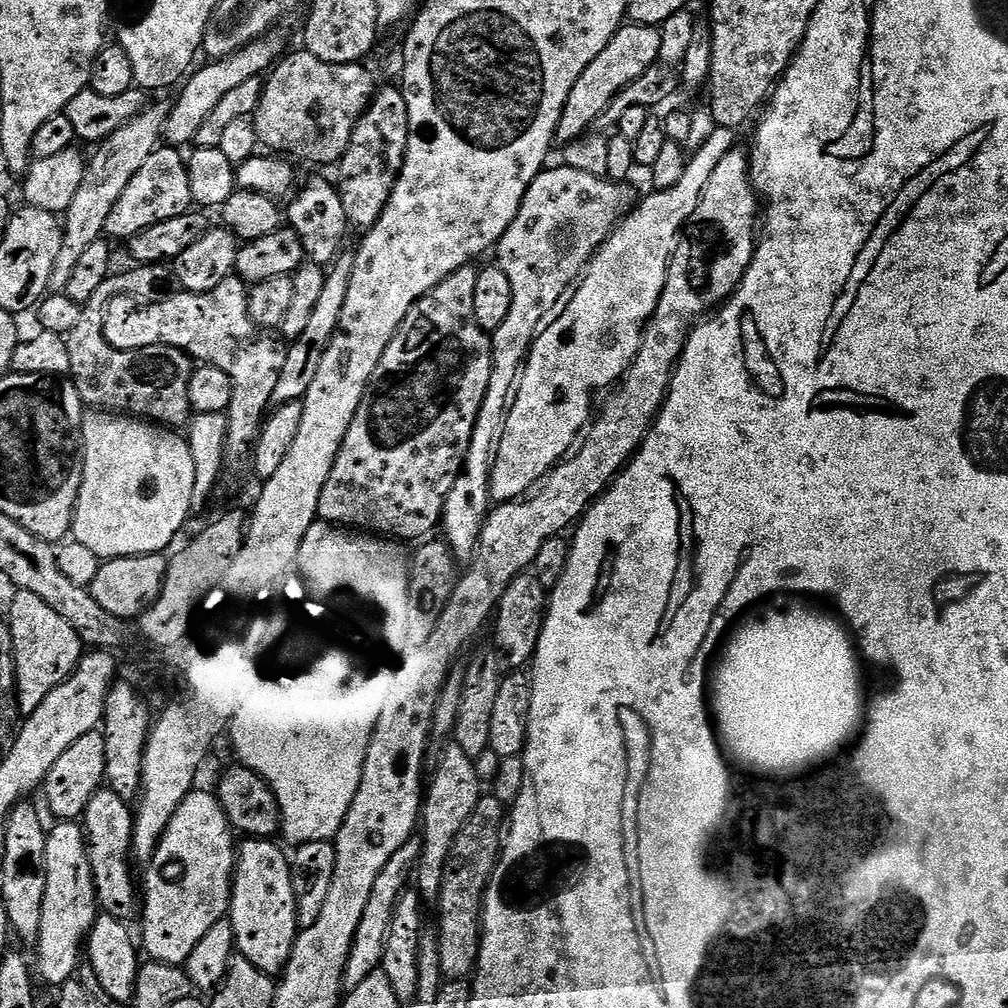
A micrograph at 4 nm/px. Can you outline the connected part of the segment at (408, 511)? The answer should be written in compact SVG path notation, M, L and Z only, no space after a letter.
M469 266L454 270L434 290L430 290L406 314L400 329L394 334L390 346L382 354L378 366L372 375L372 381L364 391L362 402L354 414L354 422L350 422L350 430L346 430L346 438L334 458L334 470L330 470L330 478L326 478L326 486L322 486L322 498L318 498L319 519L328 524L347 526L353 530L367 530L384 538L395 538L400 542L408 540L423 541L437 531L444 515L444 499L450 494L454 482L464 470L466 454L470 450L470 442L474 434L474 426L478 422L478 414L482 410L482 402L486 398L486 390L490 386L492 373L492 337L478 324L474 314L474 290L478 287L479 271Z

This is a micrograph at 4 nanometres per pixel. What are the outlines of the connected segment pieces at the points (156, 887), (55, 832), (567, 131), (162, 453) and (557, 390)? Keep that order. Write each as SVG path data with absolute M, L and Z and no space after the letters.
M193 790L170 818L147 865L148 877L142 880L142 948L160 964L187 965L190 950L202 942L212 926L229 915L238 836L219 799L211 791L200 791Z
M60 822L48 832L46 870L46 898L42 902L42 930L34 945L34 968L39 979L41 976L46 983L59 986L79 973L82 953L98 915L94 874L79 823Z
M631 22L621 26L614 38L610 38L606 50L602 50L602 54L598 54L598 58L594 58L594 62L590 62L586 70L582 70L582 78L578 78L578 82L574 84L574 90L570 92L570 98L562 112L556 140L565 146L583 137L588 132L587 128L599 121L610 102L614 102L616 95L638 78L645 76L650 69L657 67L661 50L659 27Z
M92 410L85 415L82 426L82 451L84 454L84 477L80 483L80 493L76 499L76 513L72 516L71 535L82 546L94 550L94 554L100 556L101 561L117 560L119 556L145 556L151 552L163 553L164 548L172 544L172 539L184 528L188 515L194 512L192 507L192 495L194 494L194 454L190 454L190 446L187 439L179 431L167 426L161 426L155 422L145 422L140 418L133 418L128 414L113 414L108 410Z
M719 126L713 129L712 137L701 146L700 153L689 159L682 182L672 188L653 191L653 196L646 197L641 204L639 201L620 221L616 231L608 237L588 265L586 275L565 303L564 313L536 337L532 351L528 353L528 363L524 366L518 402L514 402L510 410L506 430L500 439L500 449L492 464L493 501L507 502L527 497L573 451L578 437L589 427L594 416L592 395L599 388L608 388L612 383L615 385L635 360L642 346L644 329L662 298L662 290L668 281L668 265L672 263L676 245L694 210L698 210L698 202L704 196L710 174L714 174L718 162L722 162L722 158L726 158L726 154L737 147L737 129Z

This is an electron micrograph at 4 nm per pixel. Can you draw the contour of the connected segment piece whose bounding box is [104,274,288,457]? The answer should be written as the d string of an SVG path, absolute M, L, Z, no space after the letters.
M233 274L227 276L209 292L176 290L173 296L168 296L165 300L156 300L153 304L144 304L148 302L141 302L135 296L115 296L108 301L104 309L104 338L110 346L118 350L134 350L155 344L174 346L188 353L193 361L213 364L218 366L218 370L226 370L226 374L230 374L230 382L234 386L234 398L226 413L228 417L226 452L229 457L247 457L251 453L256 440L260 437L266 413L272 404L274 385L278 383L278 378L282 374L282 366L288 353L288 344L279 335L261 330L248 313L248 290L249 285Z

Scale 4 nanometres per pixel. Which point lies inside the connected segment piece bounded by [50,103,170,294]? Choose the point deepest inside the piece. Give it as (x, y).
(108, 172)

